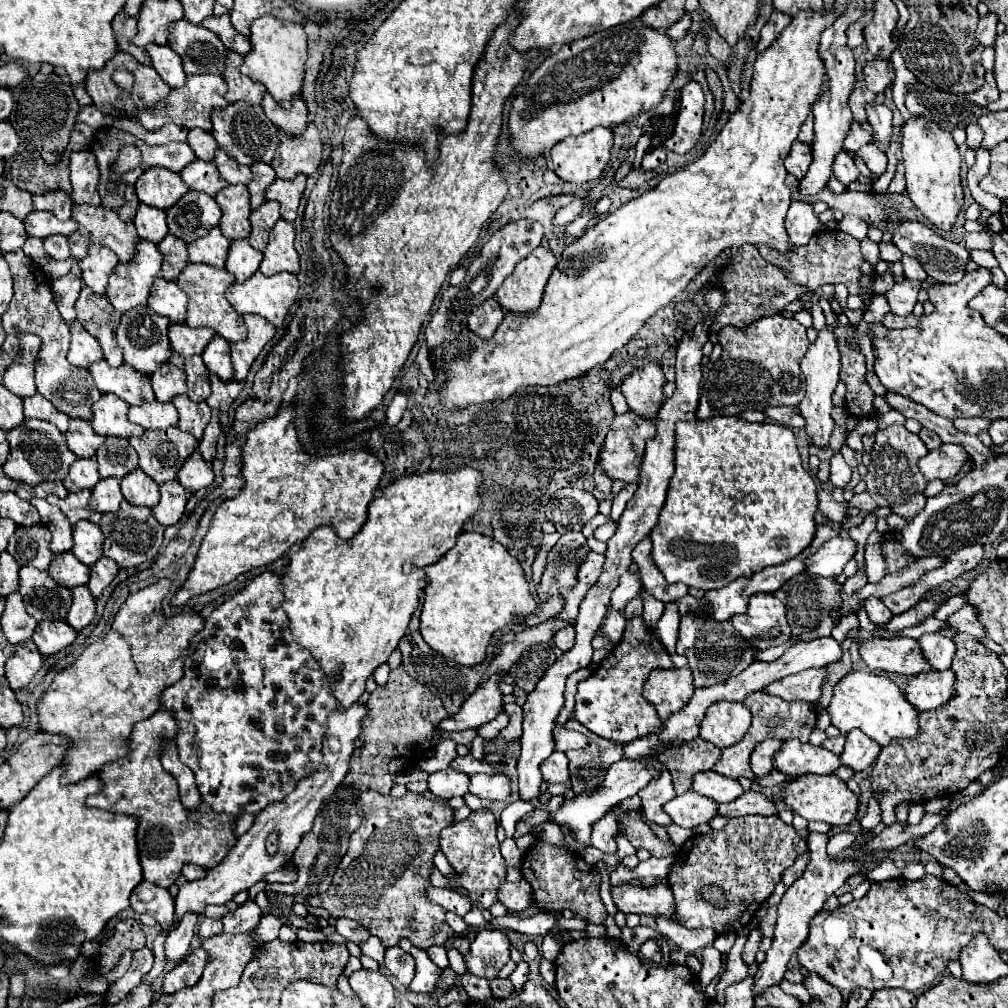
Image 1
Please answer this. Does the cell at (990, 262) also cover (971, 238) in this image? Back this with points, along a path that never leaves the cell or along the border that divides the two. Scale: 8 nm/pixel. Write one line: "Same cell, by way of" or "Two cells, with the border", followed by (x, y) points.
Two cells, with the border (969, 251), (972, 251), (973, 249), (986, 249), (991, 251)

